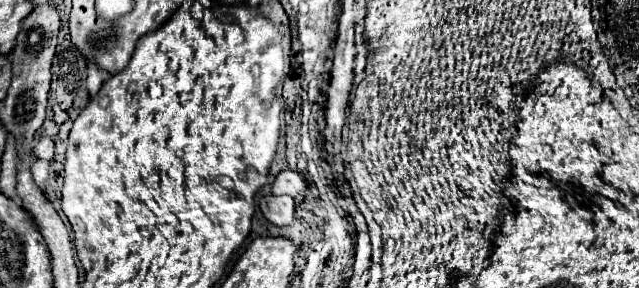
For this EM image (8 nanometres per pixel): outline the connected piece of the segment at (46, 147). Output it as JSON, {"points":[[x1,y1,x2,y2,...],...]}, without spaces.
{"points":[[41,137,37,141,37,145,33,147,33,153,39,157,39,159,47,159,51,161,53,159,53,141,49,137]]}

